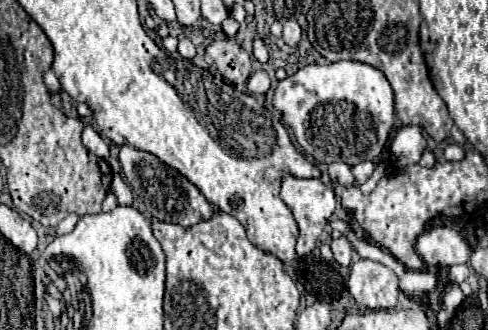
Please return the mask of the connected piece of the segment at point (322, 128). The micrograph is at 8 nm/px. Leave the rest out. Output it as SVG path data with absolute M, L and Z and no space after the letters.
M341 60L325 66L307 64L299 68L295 74L279 80L273 92L273 108L293 130L293 136L299 142L299 146L321 164L345 162L349 166L355 166L363 160L375 160L381 154L389 138L389 130L397 120L393 110L393 88L385 74L365 62L351 60Z

